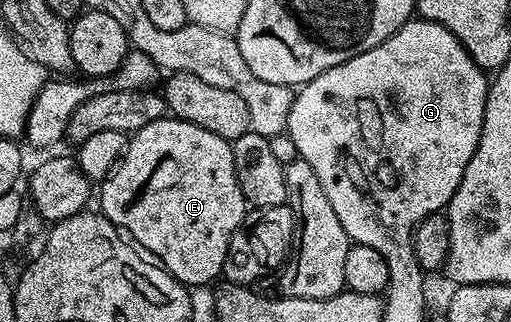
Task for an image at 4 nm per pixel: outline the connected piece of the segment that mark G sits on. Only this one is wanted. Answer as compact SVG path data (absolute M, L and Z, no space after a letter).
M410 19L398 31L394 31L394 35L378 43L378 47L370 47L370 51L362 51L362 55L354 55L354 59L346 59L346 63L338 63L338 67L330 67L330 71L322 71L322 75L318 75L313 81L299 86L298 92L292 98L286 132L290 139L294 139L299 160L314 167L314 175L318 175L318 180L322 182L322 191L326 191L326 199L330 199L330 207L334 207L338 223L342 223L349 242L374 247L374 251L378 251L378 255L386 259L389 286L404 285L404 293L408 297L423 295L426 277L412 246L416 225L422 223L422 219L426 219L431 213L441 212L454 195L454 191L458 191L458 183L462 183L466 167L480 142L489 84L485 70L481 69L478 63L474 63L466 47L462 47L462 43L453 33L446 31L446 27L433 21Z

